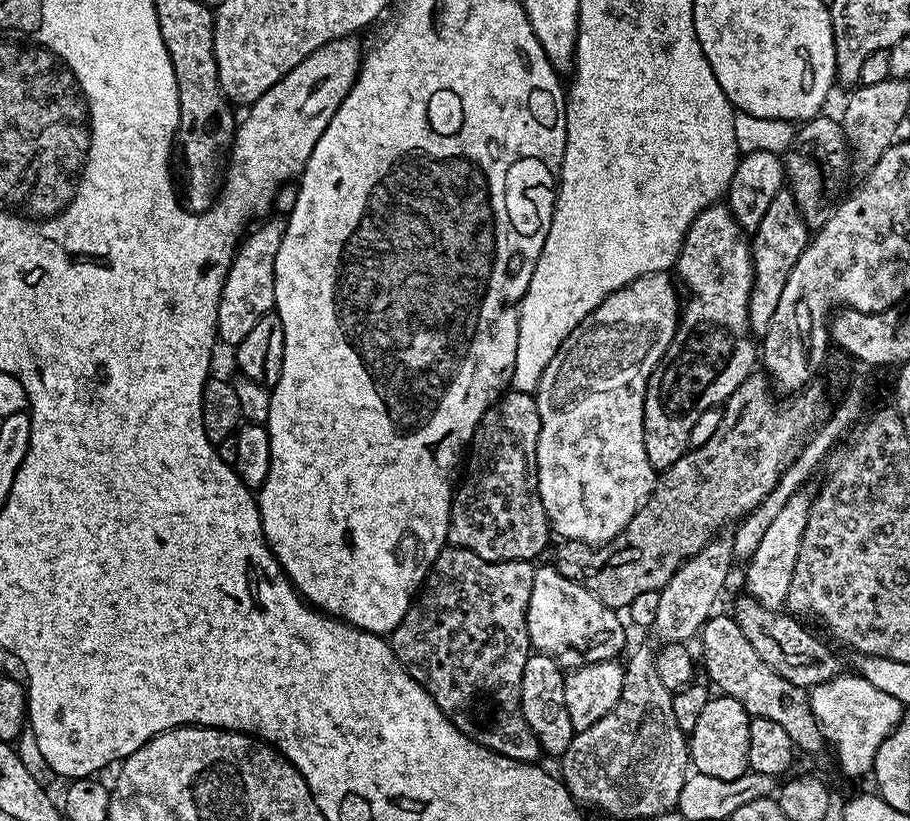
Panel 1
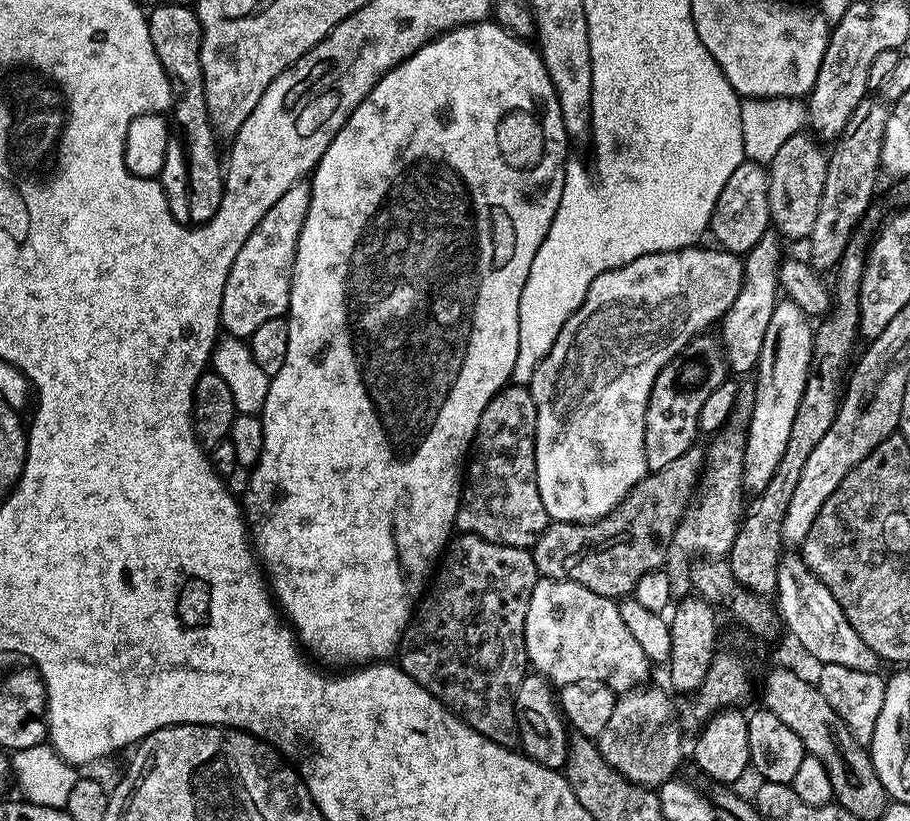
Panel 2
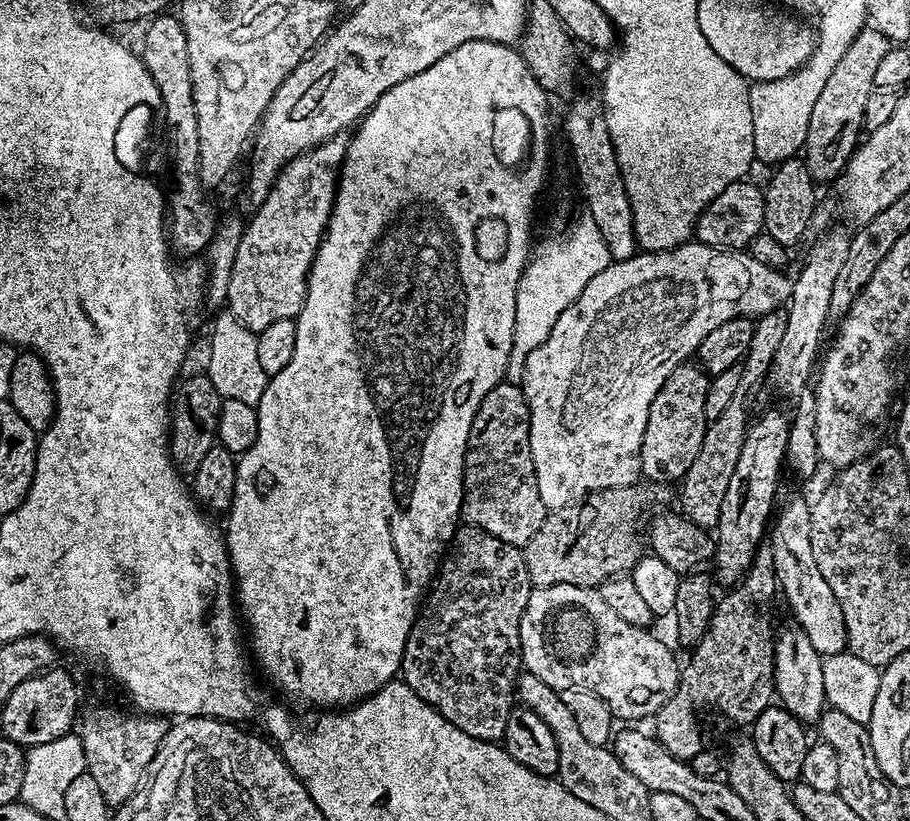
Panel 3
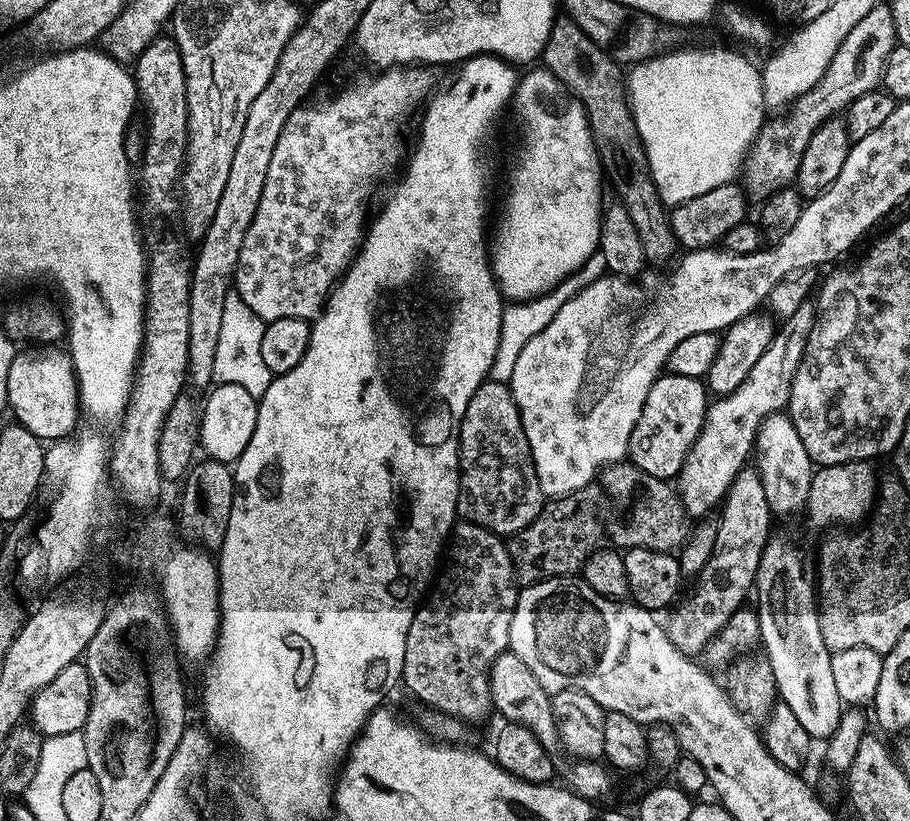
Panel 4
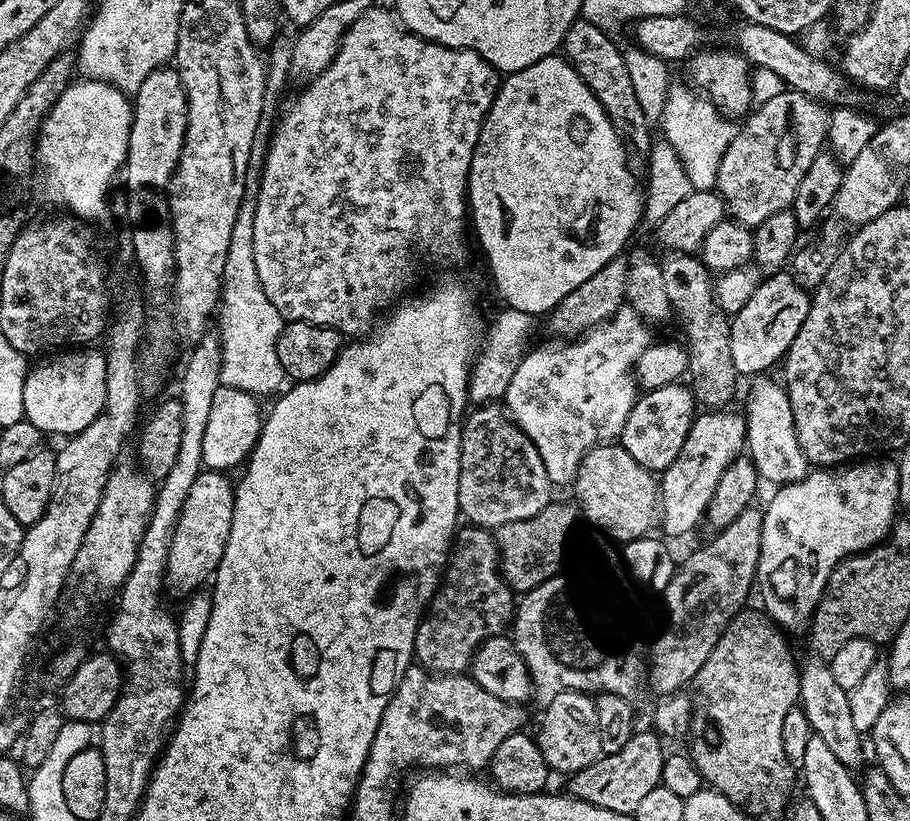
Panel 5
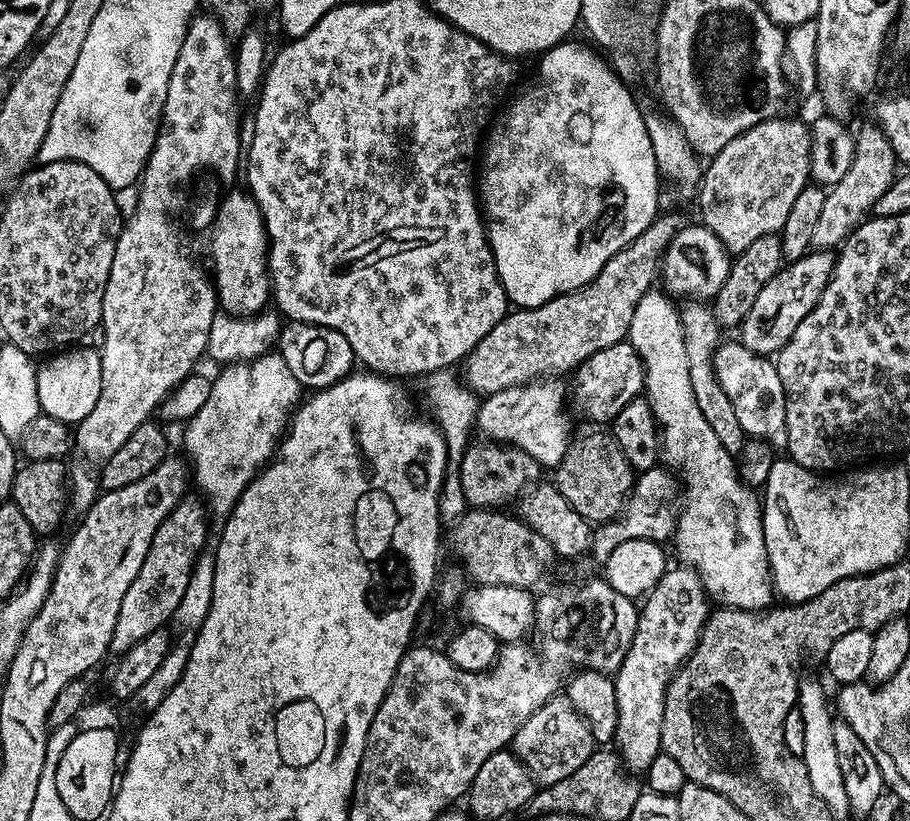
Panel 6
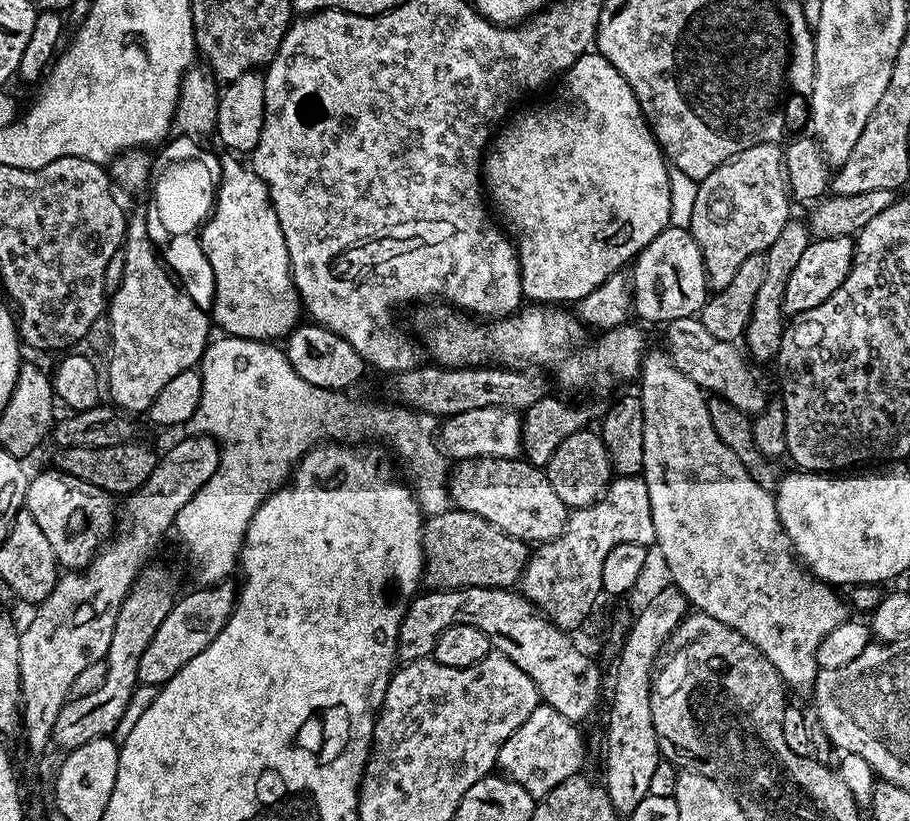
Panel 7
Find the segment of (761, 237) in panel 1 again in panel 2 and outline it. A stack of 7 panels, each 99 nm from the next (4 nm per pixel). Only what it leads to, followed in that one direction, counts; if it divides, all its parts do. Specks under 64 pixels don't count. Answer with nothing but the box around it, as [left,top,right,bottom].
[719,230,782,373]

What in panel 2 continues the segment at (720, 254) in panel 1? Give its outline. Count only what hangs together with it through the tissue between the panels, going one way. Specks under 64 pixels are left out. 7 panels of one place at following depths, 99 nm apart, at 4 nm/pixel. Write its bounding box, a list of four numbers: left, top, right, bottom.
[644,334,729,469]

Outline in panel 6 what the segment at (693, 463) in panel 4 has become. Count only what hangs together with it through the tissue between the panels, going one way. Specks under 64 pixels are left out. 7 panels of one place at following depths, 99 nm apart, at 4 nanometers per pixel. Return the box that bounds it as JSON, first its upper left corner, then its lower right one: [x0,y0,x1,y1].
[590,466,678,562]

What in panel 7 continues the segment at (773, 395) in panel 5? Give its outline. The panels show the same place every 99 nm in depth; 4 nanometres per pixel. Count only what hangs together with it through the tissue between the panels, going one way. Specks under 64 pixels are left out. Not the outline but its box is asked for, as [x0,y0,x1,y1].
[666,316,774,414]

